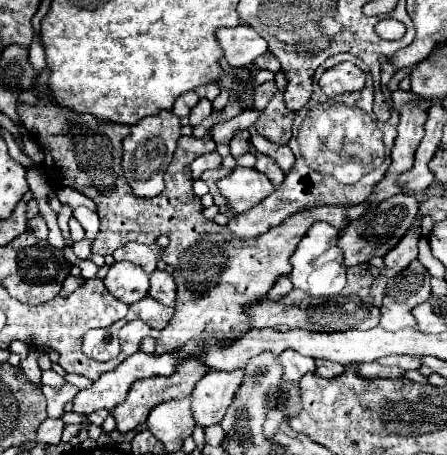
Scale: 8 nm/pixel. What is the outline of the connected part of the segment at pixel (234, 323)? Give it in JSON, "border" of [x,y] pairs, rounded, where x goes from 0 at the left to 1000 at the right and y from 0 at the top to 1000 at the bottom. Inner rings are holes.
{"border":[[[96,149],[83,171],[83,229],[43,224],[38,251],[51,277],[92,321],[101,338],[92,365],[110,391],[132,413],[168,413],[217,448],[226,505],[208,527],[208,558],[239,563],[293,527],[338,536],[365,514],[378,519],[378,541],[369,545],[365,571],[369,580],[387,585],[400,681],[351,743],[347,778],[396,769],[423,747],[454,743],[454,734],[535,743],[544,725],[562,725],[566,716],[553,716],[553,699],[544,699],[544,664],[562,664],[562,655],[593,655],[615,615],[629,602],[651,598],[647,567],[700,488],[740,488],[740,497],[754,505],[767,505],[781,488],[776,466],[785,448],[709,453],[655,470],[633,492],[597,505],[584,519],[539,527],[526,523],[508,497],[459,484],[450,470],[454,453],[427,413],[432,396],[414,387],[414,365],[441,343],[481,330],[481,312],[472,303],[445,308],[432,299],[405,299],[387,338],[387,356],[369,382],[369,418],[347,435],[311,435],[293,422],[271,374],[275,303],[289,299],[293,277],[221,264],[208,251],[172,251],[159,237],[128,229],[105,207],[105,171],[110,149]]]}

